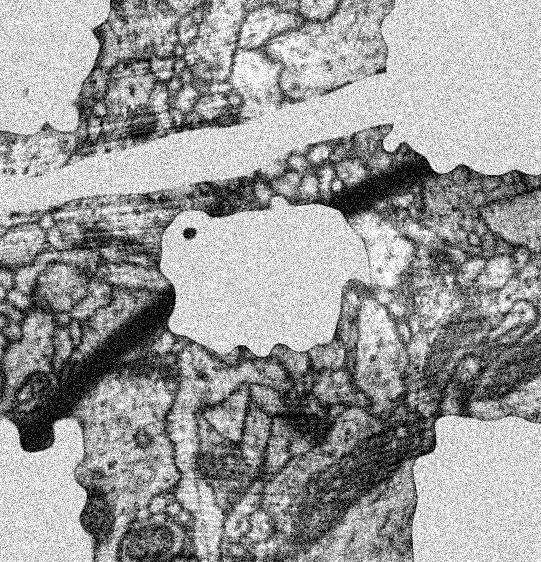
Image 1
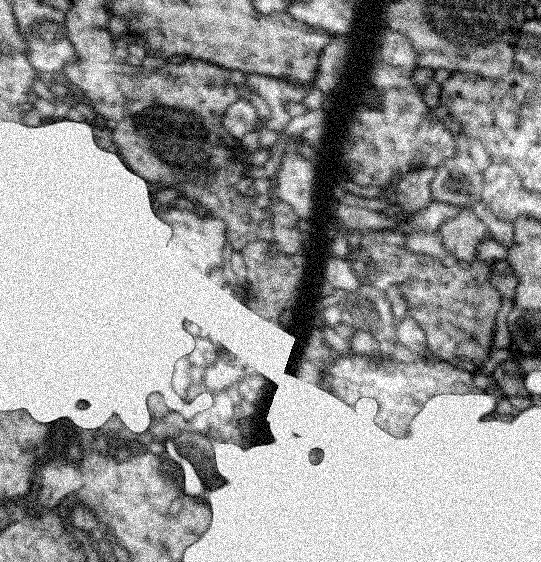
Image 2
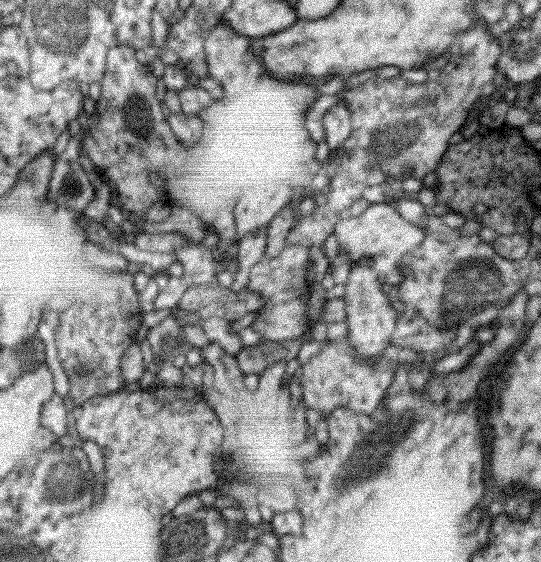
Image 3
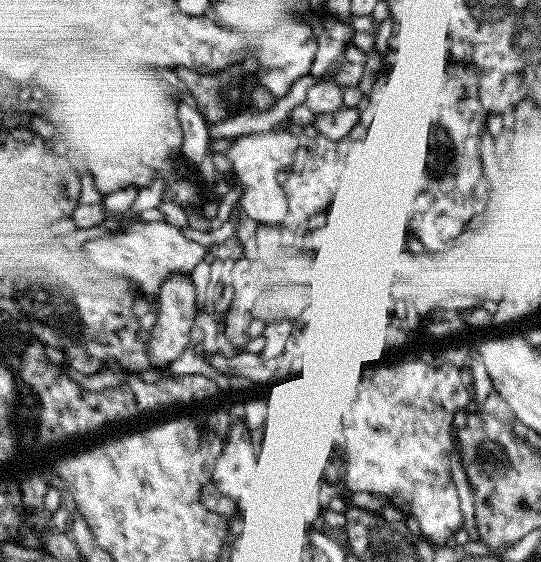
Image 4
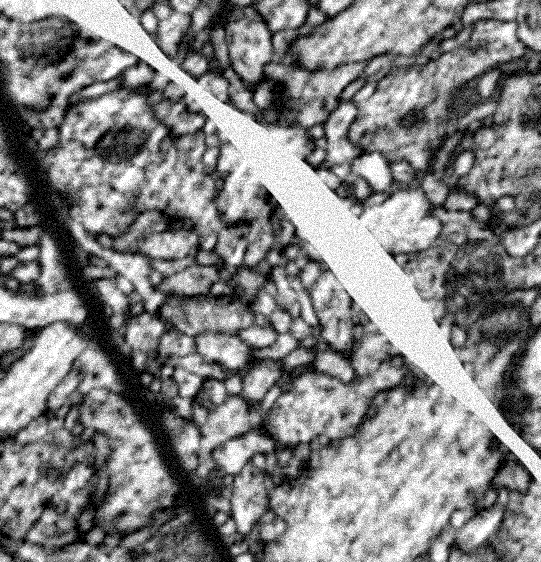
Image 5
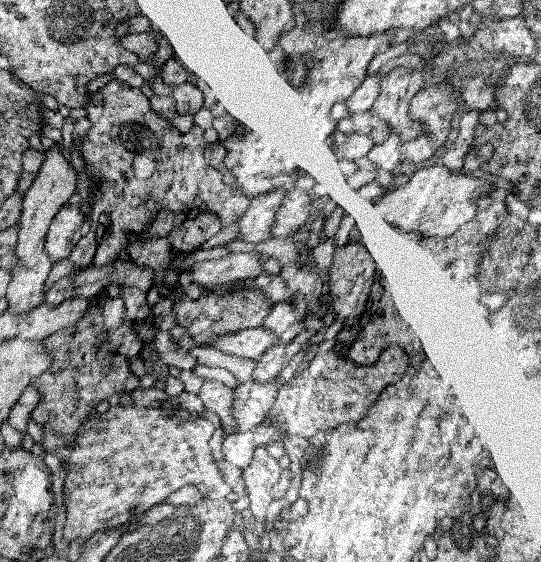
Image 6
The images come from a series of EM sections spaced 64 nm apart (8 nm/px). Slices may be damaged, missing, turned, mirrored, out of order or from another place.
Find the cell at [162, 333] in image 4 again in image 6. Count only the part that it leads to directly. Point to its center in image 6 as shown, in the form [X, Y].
[353, 271]

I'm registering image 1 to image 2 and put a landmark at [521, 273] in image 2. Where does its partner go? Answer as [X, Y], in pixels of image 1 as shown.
[49, 335]

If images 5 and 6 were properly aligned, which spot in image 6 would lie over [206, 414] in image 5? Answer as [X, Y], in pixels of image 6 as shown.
[216, 410]

